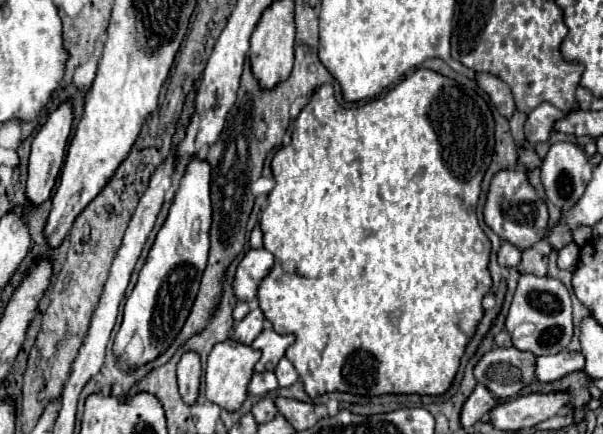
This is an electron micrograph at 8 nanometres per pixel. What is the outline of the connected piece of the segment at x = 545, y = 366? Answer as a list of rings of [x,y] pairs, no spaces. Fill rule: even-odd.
[[[563,349],[555,355],[543,355],[537,359],[537,369],[535,375],[539,381],[543,383],[553,383],[569,373],[575,371],[583,371],[585,361],[583,361],[583,353],[581,351],[569,351]]]

